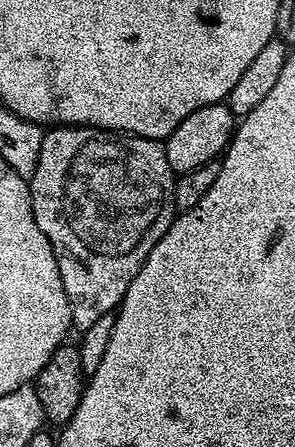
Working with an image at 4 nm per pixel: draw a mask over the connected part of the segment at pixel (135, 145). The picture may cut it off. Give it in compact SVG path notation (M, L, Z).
M52 125L44 133L41 156L37 156L37 168L29 180L31 207L37 228L45 232L55 253L61 284L65 284L65 296L69 296L71 325L76 331L93 328L101 316L112 313L123 301L133 276L153 252L153 244L165 236L177 216L176 177L162 141L136 137L124 140L118 133L92 126Z

